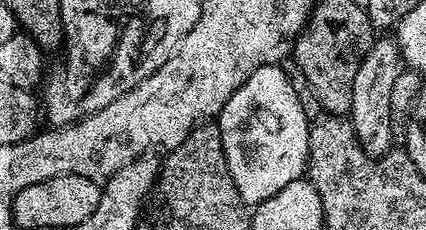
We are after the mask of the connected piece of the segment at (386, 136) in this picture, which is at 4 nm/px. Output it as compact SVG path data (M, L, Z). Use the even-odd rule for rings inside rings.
M381 35L367 51L359 72L355 75L355 87L351 87L351 107L347 117L351 121L360 146L369 157L382 157L393 147L394 137L391 121L391 90L397 74L402 72L401 53L392 36Z

